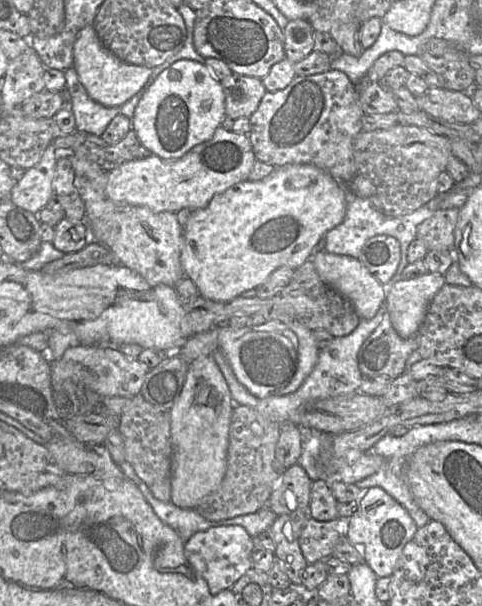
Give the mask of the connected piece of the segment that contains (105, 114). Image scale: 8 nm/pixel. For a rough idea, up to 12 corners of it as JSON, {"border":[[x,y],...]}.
{"border":[[74,66],[64,72],[76,130],[101,136],[120,107],[94,101]]}

